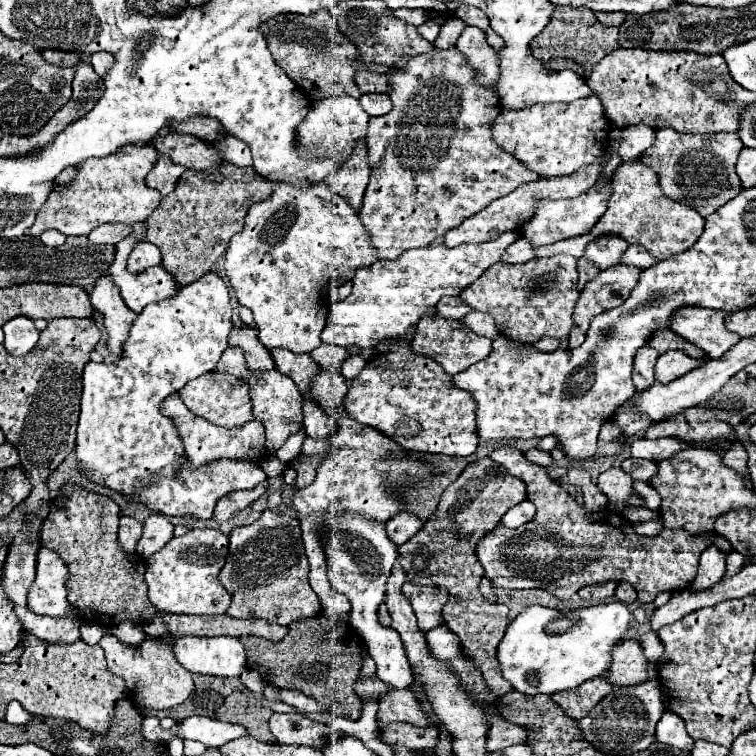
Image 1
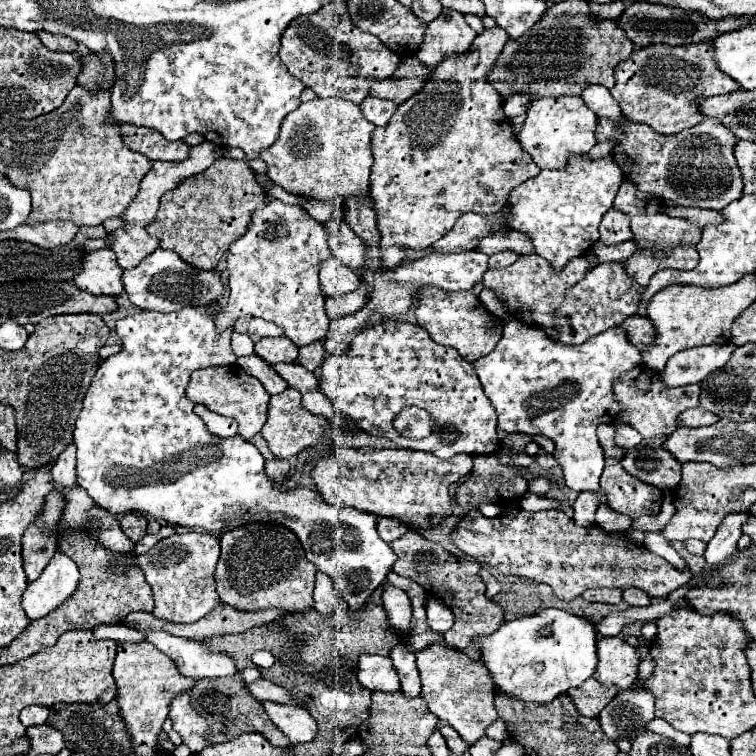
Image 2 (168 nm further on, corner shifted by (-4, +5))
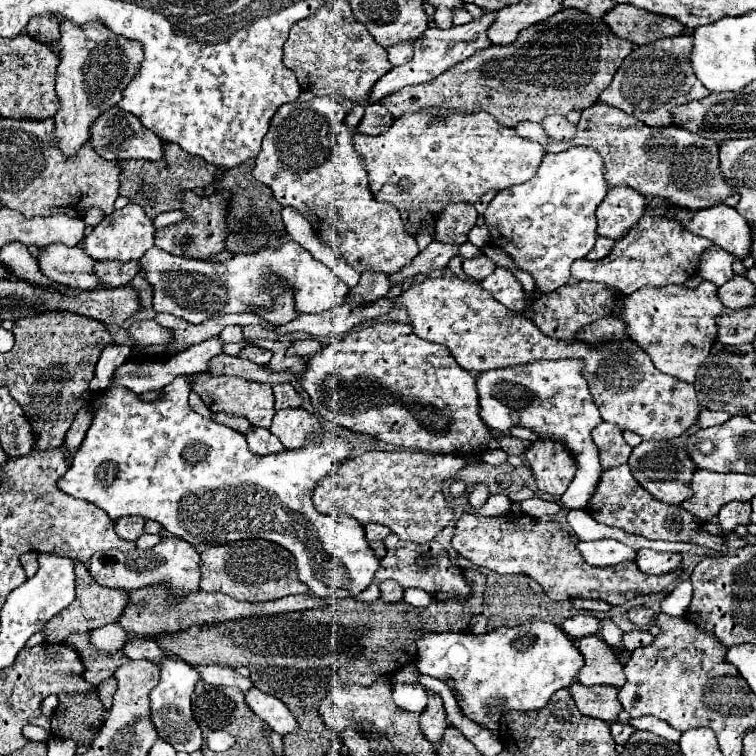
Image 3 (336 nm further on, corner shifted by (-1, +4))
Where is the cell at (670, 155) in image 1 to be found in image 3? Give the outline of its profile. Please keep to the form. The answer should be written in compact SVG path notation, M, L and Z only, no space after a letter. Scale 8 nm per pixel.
M593 104L585 108L577 134L571 142L555 142L549 144L549 136L539 124L519 122L515 132L527 140L533 140L544 146L546 153L559 153L569 146L591 146L605 160L605 174L611 186L627 186L645 198L663 196L671 204L679 204L689 210L703 210L717 204L723 204L731 194L735 194L735 186L731 186L719 168L719 144L711 138L699 136L679 126L667 128L649 128L631 114L625 114L619 108Z

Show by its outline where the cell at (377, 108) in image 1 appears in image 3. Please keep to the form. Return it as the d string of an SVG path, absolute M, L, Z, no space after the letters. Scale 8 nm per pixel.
M371 102L367 108L365 108L365 116L363 120L359 122L359 132L361 134L383 134L393 122L393 116L383 110L383 106L379 102Z

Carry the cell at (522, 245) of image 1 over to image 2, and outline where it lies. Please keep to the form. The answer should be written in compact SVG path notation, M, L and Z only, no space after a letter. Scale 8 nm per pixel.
M502 251L502 253L496 253L496 255L492 255L488 259L488 267L490 269L506 267L506 265L512 265L516 259L518 259L518 253L514 253L514 251Z

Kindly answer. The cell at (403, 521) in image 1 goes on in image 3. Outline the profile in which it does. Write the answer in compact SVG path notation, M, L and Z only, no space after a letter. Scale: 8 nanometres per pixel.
M367 524L365 526L365 538L369 542L371 540L383 540L389 534L391 534L391 530L387 530L387 526L381 526L381 524Z

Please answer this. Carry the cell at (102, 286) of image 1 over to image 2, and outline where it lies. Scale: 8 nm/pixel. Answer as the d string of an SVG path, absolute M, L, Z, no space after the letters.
M110 249L86 253L72 283L86 293L106 293L118 297L124 291L122 267L116 263Z

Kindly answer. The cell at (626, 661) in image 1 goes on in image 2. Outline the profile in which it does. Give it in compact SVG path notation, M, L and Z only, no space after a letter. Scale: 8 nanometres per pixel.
M622 637L598 639L598 669L594 677L604 685L628 689L638 677L638 653Z

